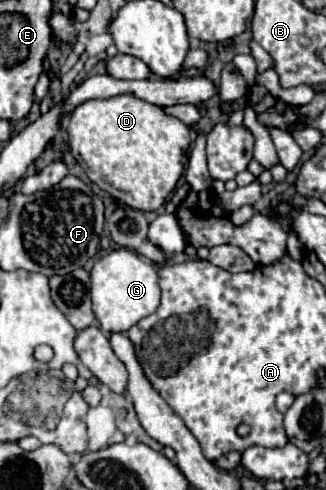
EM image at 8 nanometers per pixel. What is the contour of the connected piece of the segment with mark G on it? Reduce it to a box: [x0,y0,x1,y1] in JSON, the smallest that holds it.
[91,248,159,334]

